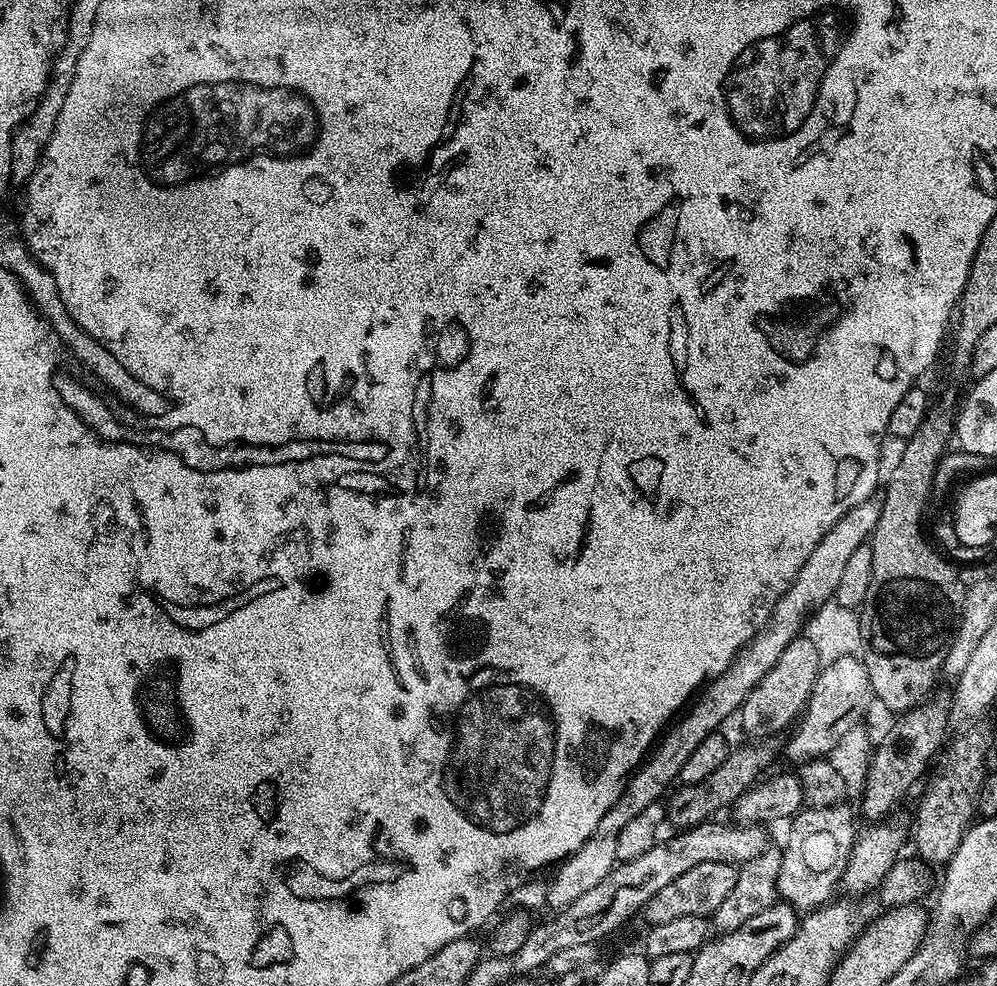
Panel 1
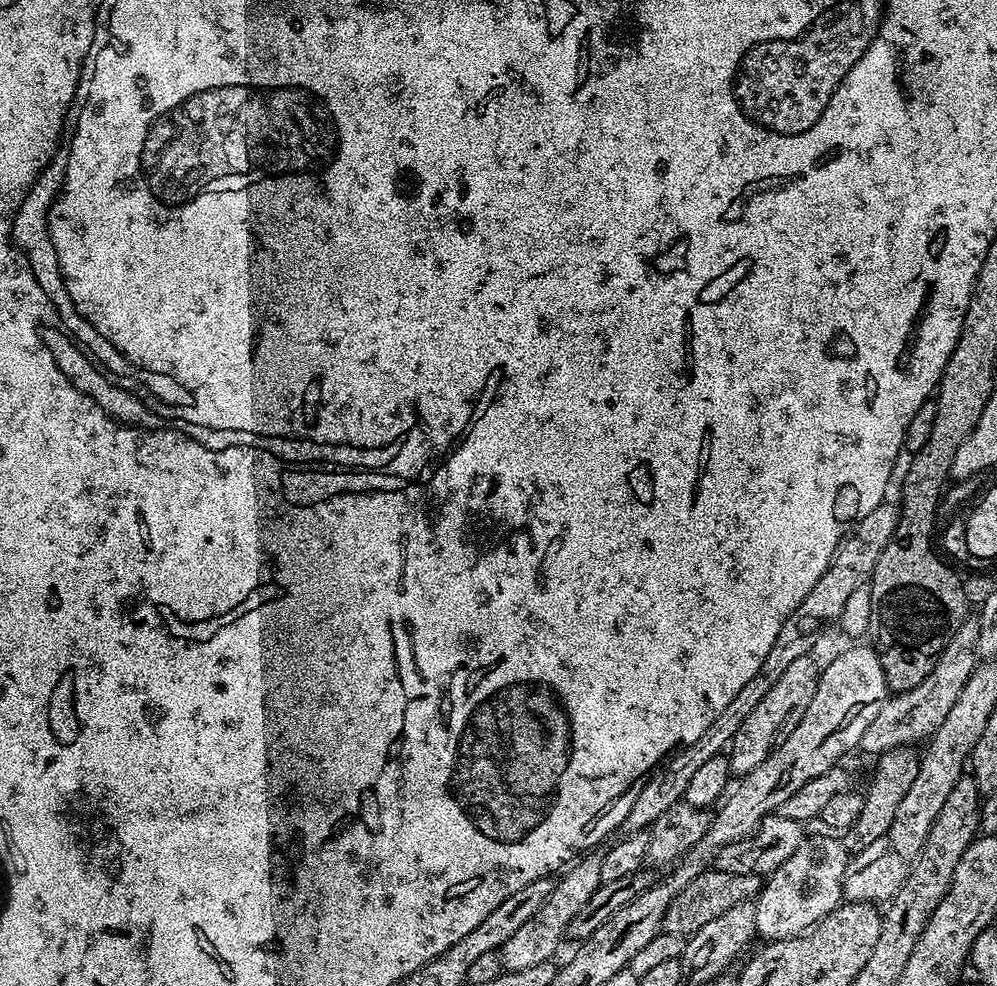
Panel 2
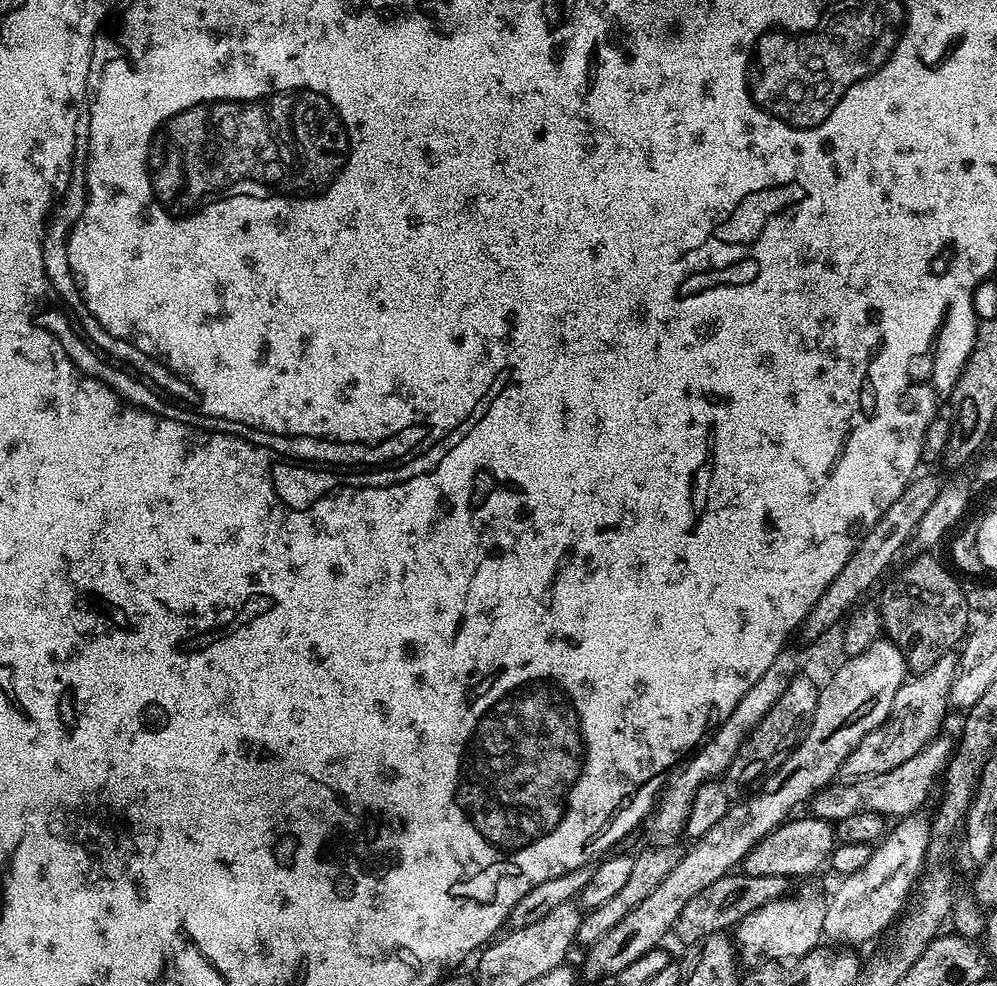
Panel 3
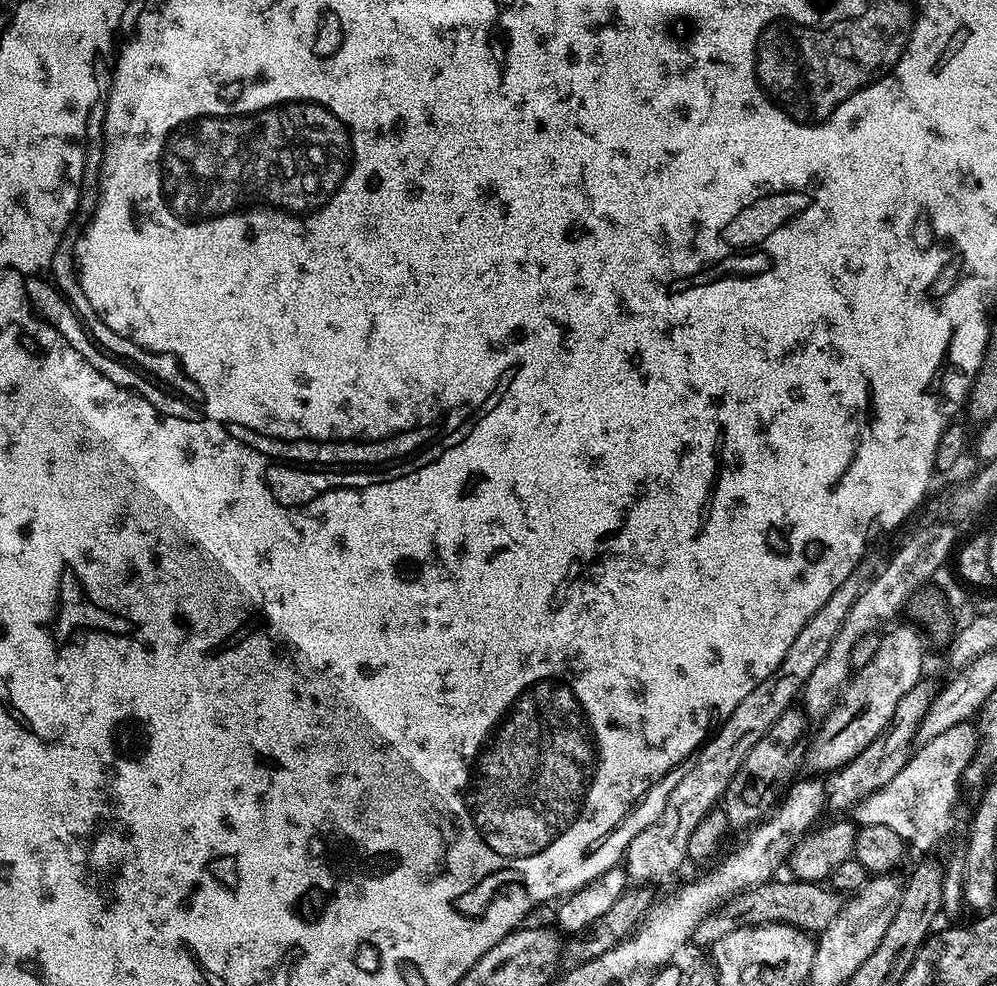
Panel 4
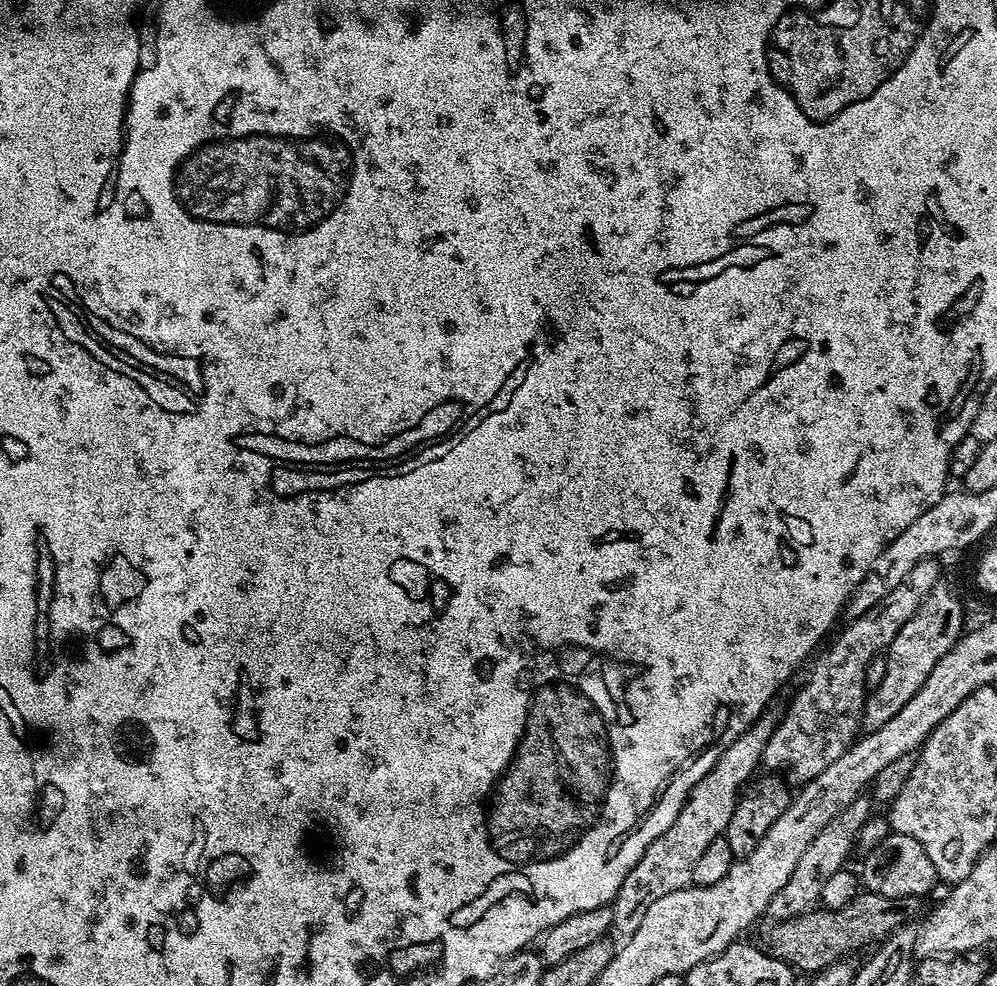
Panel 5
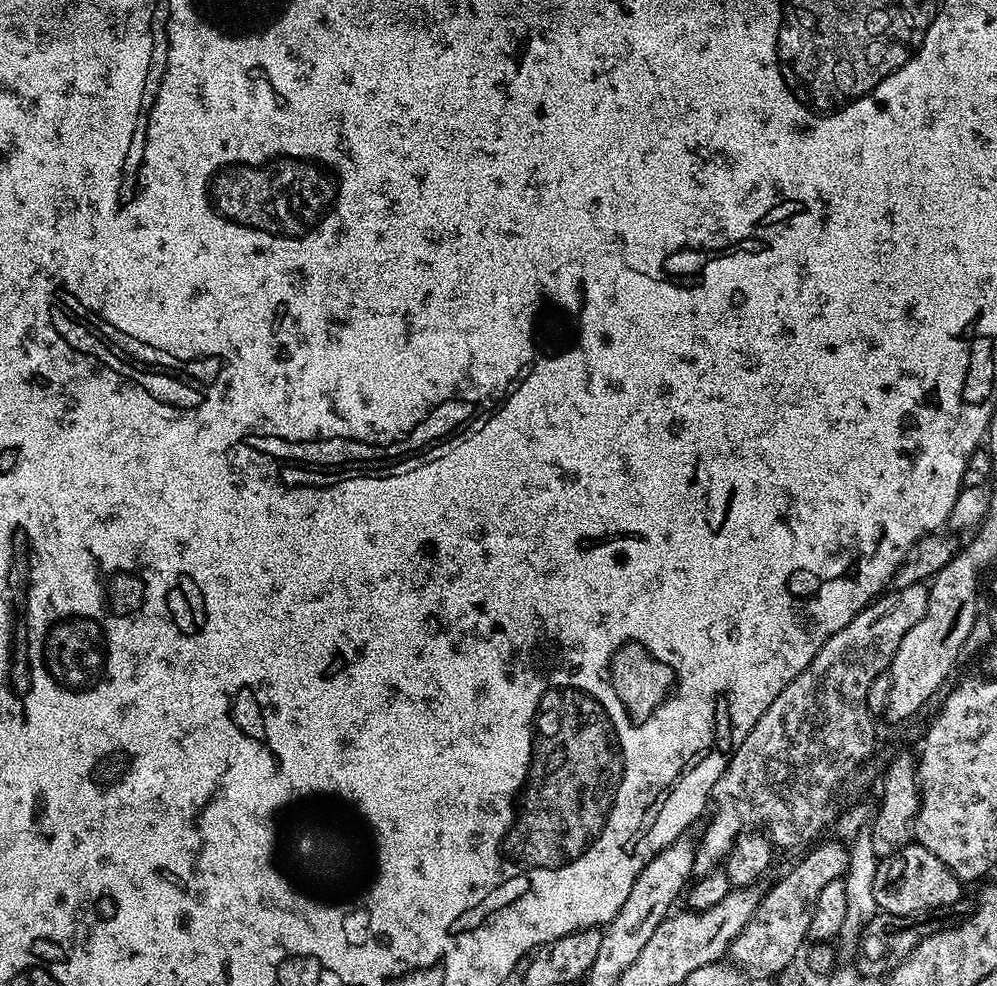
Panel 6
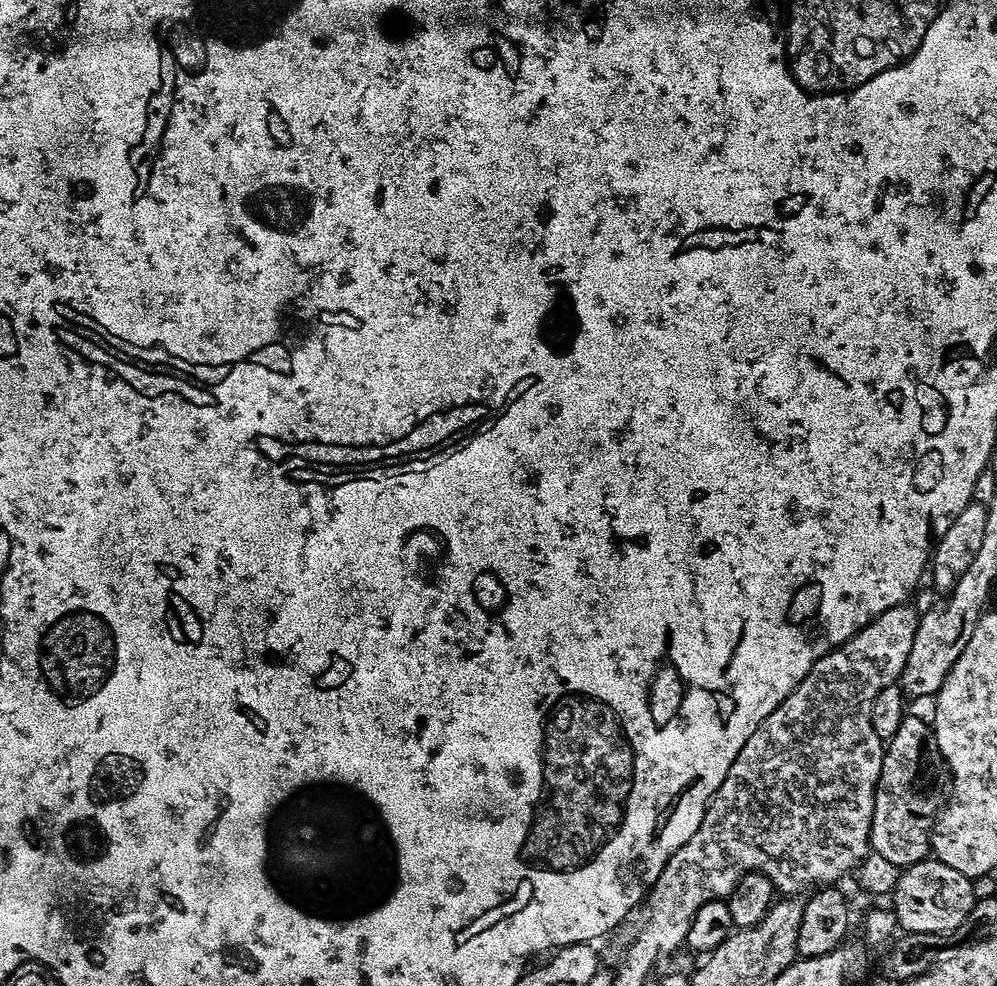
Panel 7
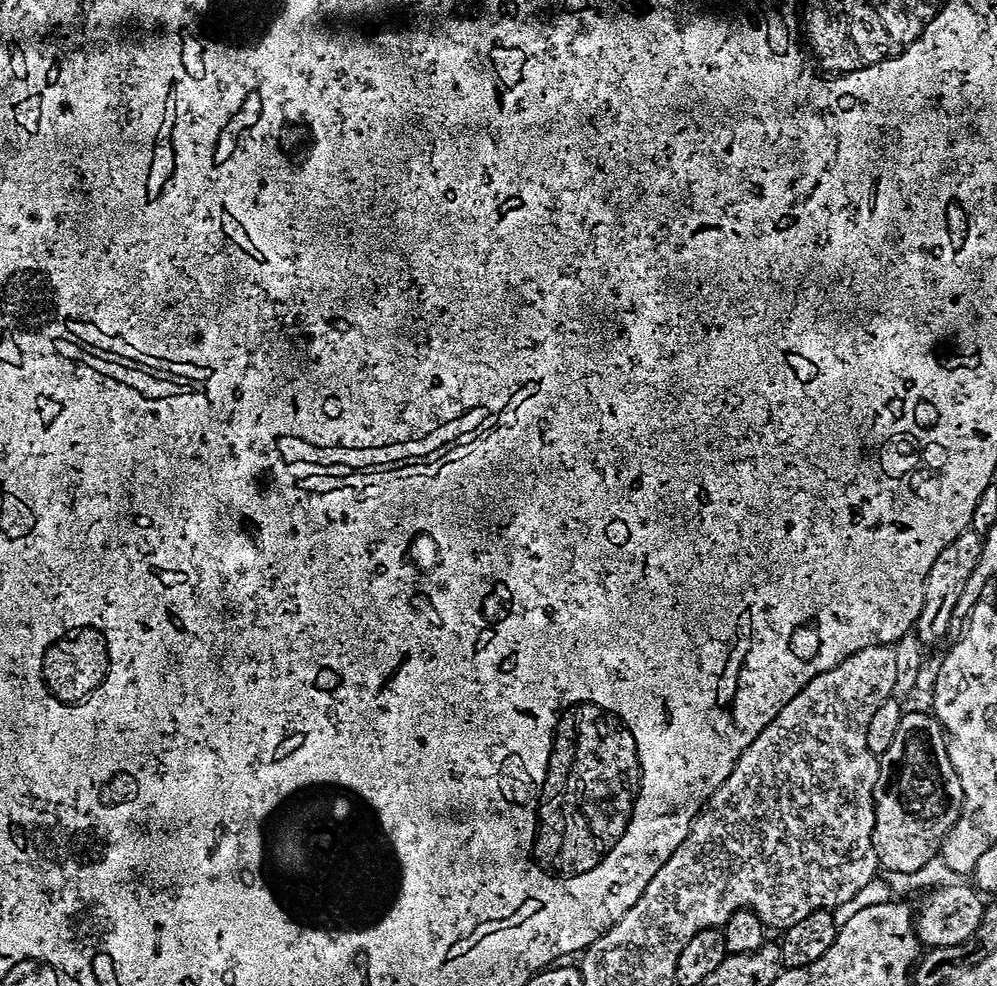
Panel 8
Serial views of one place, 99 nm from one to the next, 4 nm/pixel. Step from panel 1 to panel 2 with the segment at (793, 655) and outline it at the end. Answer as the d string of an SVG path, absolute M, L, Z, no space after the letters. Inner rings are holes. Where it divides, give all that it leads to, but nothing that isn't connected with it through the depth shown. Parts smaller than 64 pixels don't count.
M811 654L795 659L783 671L782 678L779 678L778 682L767 691L758 706L750 711L741 728L734 734L726 755L728 764L737 777L743 778L750 770L762 766L762 762L770 758L773 750L782 746L786 738L790 738L794 726L802 722L802 714L806 714L806 706L810 706L814 698L814 690L818 690L820 681L822 668L819 663L816 665L815 658L816 656Z

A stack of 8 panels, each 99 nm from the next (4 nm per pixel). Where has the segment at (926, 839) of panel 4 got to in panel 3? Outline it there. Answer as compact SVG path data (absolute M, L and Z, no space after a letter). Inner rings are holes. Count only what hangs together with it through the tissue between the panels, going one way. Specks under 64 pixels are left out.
M937 738L931 740L921 752L914 754L914 758L906 758L906 762L902 762L902 766L894 766L894 770L886 770L886 774L861 776L853 779L851 782L833 782L827 784L825 788L820 789L819 792L812 795L810 801L811 815L816 816L818 819L839 822L842 818L848 818L850 814L858 814L859 812L876 812L879 816L885 818L903 818L919 813L921 811L920 803L931 794L932 787L935 784L937 787L938 777L943 773L948 762L948 757L953 755L953 752L953 741L950 742L943 740L943 738Z

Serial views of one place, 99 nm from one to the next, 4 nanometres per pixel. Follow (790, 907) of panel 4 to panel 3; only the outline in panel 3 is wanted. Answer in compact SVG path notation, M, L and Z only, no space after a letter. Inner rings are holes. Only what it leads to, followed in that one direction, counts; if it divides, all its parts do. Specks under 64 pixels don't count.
M729 874L718 878L718 882L706 886L686 906L682 906L682 914L678 914L675 935L680 935L686 943L695 945L705 940L710 934L735 929L746 914L766 906L766 902L779 900L781 896L789 891L789 881L782 876L752 877L745 874Z

